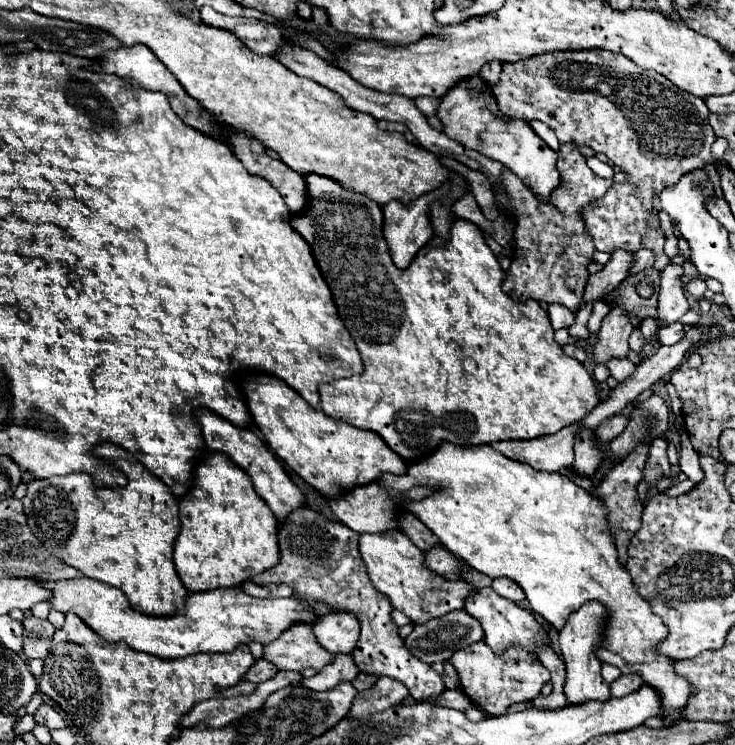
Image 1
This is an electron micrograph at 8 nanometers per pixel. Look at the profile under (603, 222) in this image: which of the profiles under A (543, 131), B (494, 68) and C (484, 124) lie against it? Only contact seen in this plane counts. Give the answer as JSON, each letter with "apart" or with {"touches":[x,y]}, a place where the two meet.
{"A":{"touches":[548,127]},"B":{"touches":[499,76]},"C":{"touches":[502,112]}}

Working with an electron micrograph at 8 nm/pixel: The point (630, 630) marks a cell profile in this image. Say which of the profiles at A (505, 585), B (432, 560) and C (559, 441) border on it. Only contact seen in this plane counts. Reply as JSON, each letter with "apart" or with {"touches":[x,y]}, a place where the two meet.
{"A":{"touches":[515,582]},"B":{"touches":[454,554]},"C":{"touches":[521,462]}}

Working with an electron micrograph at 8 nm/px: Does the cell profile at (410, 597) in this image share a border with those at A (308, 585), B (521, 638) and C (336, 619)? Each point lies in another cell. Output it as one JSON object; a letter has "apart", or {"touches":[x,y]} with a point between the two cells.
{"A":{"touches":[369,577]},"B":{"touches":[465,597]},"C":"apart"}

